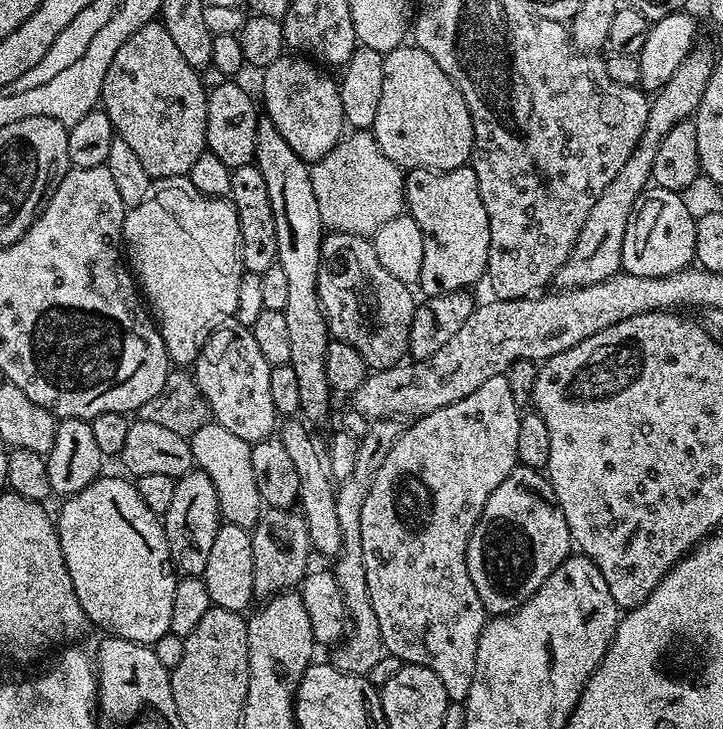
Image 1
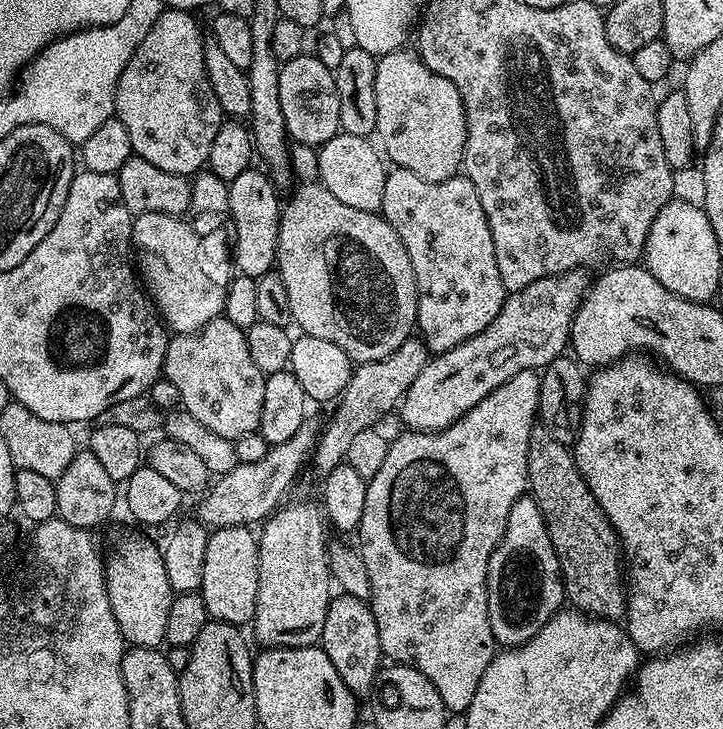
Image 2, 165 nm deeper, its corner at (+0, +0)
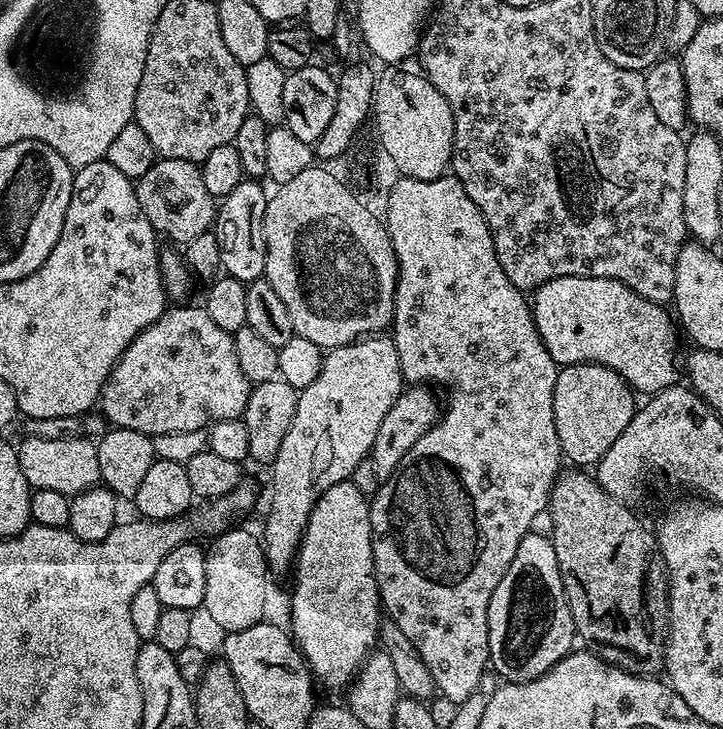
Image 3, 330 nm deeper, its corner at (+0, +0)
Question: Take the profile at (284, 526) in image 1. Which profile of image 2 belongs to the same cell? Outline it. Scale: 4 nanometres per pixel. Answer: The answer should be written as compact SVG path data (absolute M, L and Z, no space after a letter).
M410 338L394 350L394 354L386 354L386 358L356 364L352 370L350 382L346 382L346 390L341 394L338 403L335 405L336 413L332 421L319 433L316 447L312 456L312 464L315 464L320 474L326 474L334 470L345 459L350 442L357 433L367 428L375 428L380 424L379 420L387 412L395 413L401 400L404 399L406 390L418 378L422 366L426 366L430 359L430 351L417 338Z

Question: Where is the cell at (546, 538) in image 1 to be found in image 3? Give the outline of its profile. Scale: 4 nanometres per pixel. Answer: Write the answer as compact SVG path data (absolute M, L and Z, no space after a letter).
M539 530L527 532L518 546L518 554L514 554L514 562L510 562L510 570L506 570L506 574L502 574L502 582L498 582L498 587L494 590L494 598L490 598L490 606L488 607L488 659L490 661L491 671L493 673L496 671L501 676L499 678L501 681L510 684L521 684L522 682L537 680L542 674L546 674L551 670L562 657L573 651L575 644L572 643L575 640L578 640L576 623L570 614L570 606L568 605L568 599L562 586L562 574L558 570L558 558L556 557L556 551L554 550L552 541L545 533L543 536Z

